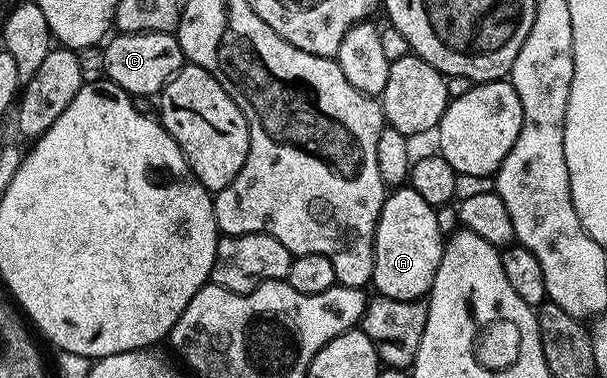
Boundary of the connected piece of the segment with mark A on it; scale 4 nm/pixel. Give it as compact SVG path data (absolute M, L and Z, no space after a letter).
M408 184L386 193L373 241L372 289L385 298L408 302L424 299L433 287L444 251L436 209Z

